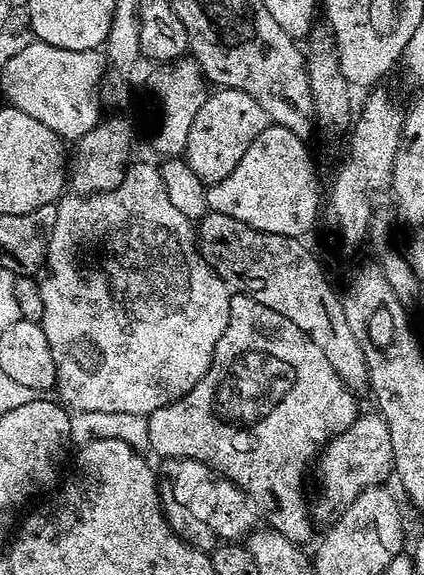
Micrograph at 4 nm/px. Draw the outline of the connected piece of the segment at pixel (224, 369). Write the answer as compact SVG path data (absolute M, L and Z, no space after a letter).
M234 293L229 300L229 323L223 332L223 336L219 336L219 344L215 344L213 349L213 363L209 365L207 373L201 377L199 384L195 384L195 388L191 388L191 392L187 392L171 404L167 404L153 414L148 415L150 426L149 445L153 450L162 450L163 453L169 454L165 456L194 458L209 467L209 469L216 470L221 477L228 480L228 482L235 483L240 490L245 491L254 507L259 508L264 521L265 518L269 521L266 523L272 529L277 530L291 542L304 544L303 542L312 536L313 526L315 526L314 521L311 519L310 507L307 504L305 507L305 494L301 491L305 486L305 469L308 468L309 461L313 458L313 453L315 453L315 458L319 448L324 447L330 438L334 438L336 434L342 434L348 426L357 421L359 409L357 410L357 402L353 399L353 396L355 396L354 391L345 385L344 380L336 374L335 368L331 368L331 364L327 362L327 356L323 356L320 348L311 341L308 334L300 326L282 318L279 312L259 304L251 295Z

